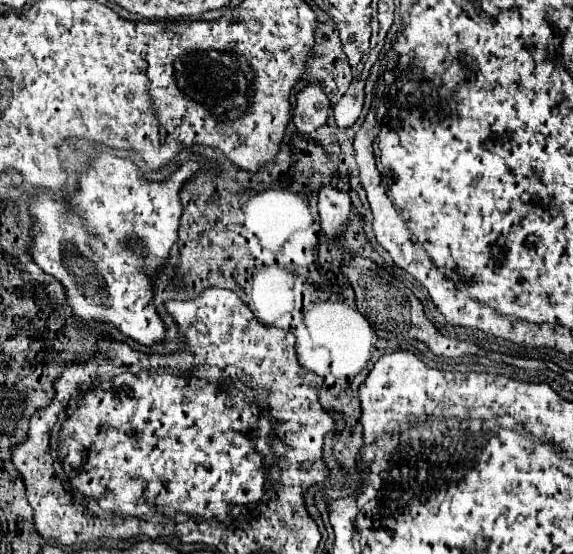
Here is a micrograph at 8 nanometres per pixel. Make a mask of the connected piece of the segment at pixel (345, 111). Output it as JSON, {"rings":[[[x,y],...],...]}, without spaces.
{"rings":[[[340,98],[334,106],[332,106],[332,112],[334,112],[334,118],[336,118],[336,124],[340,126],[340,128],[350,128],[356,120],[358,120],[358,116],[360,116],[360,112],[362,112],[362,104],[364,102],[360,102],[360,98]]]}

